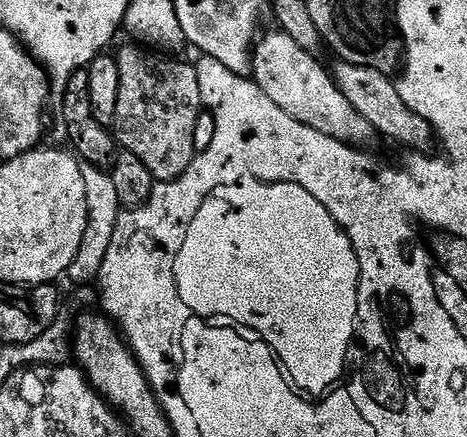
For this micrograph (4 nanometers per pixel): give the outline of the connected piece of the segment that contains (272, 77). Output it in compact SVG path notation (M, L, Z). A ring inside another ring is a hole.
M275 31L266 37L262 46L259 44L253 50L252 79L280 107L280 111L288 111L292 119L312 127L316 131L324 131L324 135L332 135L338 141L343 141L355 147L366 147L370 140L376 137L372 123L346 101L341 84L330 78L330 73L318 62L313 53L304 51L286 33Z

